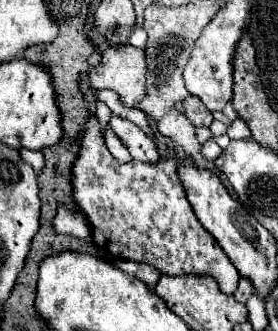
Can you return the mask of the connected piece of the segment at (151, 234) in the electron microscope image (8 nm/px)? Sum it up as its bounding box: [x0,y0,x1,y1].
[72,117,240,295]

